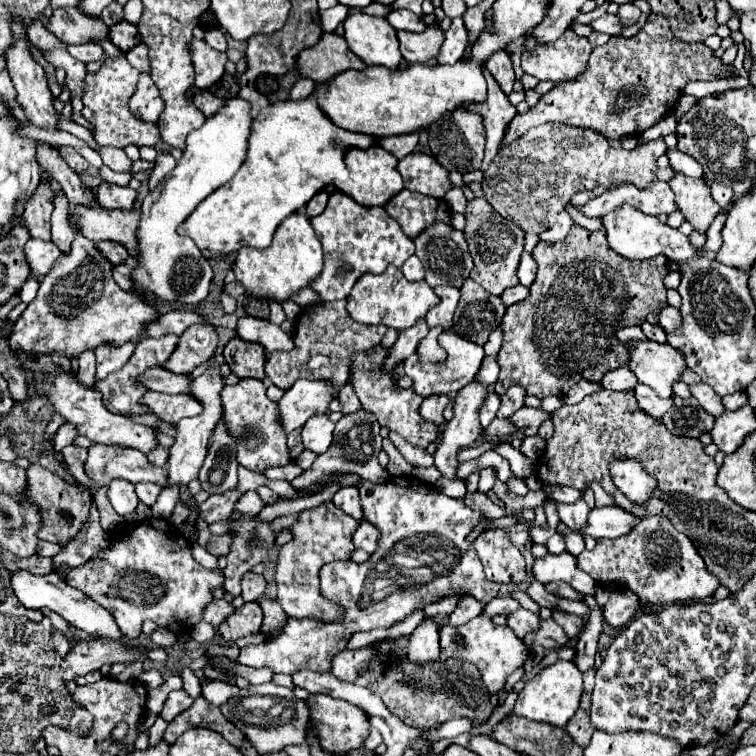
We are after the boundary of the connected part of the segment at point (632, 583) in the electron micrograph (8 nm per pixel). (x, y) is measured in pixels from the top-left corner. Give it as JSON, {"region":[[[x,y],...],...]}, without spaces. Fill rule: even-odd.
{"region":[[[659,514],[643,516],[641,522],[637,526],[633,526],[633,530],[625,536],[619,536],[615,540],[599,540],[593,550],[583,550],[577,556],[577,568],[587,572],[597,582],[597,586],[629,588],[631,592],[635,592],[639,596],[643,606],[673,604],[673,602],[699,602],[699,600],[711,598],[713,592],[717,590],[717,578],[709,576],[705,562],[693,548],[691,540],[685,534],[681,534],[679,530],[675,530],[675,526],[669,522],[667,516],[659,516]]]}

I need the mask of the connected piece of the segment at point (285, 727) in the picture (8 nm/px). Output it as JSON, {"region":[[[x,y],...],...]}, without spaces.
{"region":[[[261,684],[261,686],[247,686],[247,688],[243,688],[243,696],[253,696],[253,694],[273,698],[273,700],[275,700],[273,708],[271,708],[271,710],[267,710],[267,712],[263,712],[263,710],[245,710],[245,708],[239,704],[239,700],[231,698],[229,702],[221,704],[221,706],[219,706],[219,710],[225,714],[225,718],[227,718],[227,720],[231,720],[231,722],[233,722],[233,724],[235,724],[235,726],[243,732],[245,740],[249,740],[249,742],[251,742],[251,746],[257,750],[257,754],[279,752],[279,750],[283,750],[283,748],[285,748],[285,746],[289,746],[289,744],[301,744],[301,742],[305,742],[305,740],[307,740],[307,720],[309,720],[309,708],[305,708],[305,702],[303,702],[303,700],[297,700],[297,698],[293,696],[293,692],[291,692],[291,690],[281,688],[281,686],[275,686],[275,684]]]}

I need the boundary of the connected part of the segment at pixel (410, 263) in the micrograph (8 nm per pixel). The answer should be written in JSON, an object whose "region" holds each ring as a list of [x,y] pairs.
{"region":[[[409,256],[405,260],[405,264],[401,266],[401,272],[411,282],[417,282],[417,280],[423,280],[425,278],[425,268],[423,268],[421,260],[417,260],[417,256]]]}

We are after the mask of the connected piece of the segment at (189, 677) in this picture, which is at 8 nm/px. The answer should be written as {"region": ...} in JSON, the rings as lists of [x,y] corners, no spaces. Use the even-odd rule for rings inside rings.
{"region":[[[189,667],[182,669],[181,677],[183,679],[183,689],[193,698],[197,698],[202,694],[200,680],[194,675]]]}

